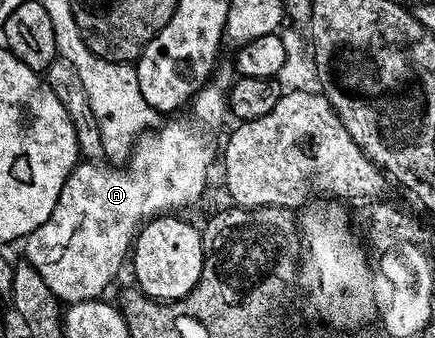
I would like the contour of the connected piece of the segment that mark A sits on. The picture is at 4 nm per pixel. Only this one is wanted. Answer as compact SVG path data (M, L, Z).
M209 81L209 82L205 83L203 89L201 89L200 92L198 92L196 94L195 99L192 100L192 102L190 104L190 110L192 110L192 119L176 119L176 118L180 118L180 117L172 117L172 118L169 118L172 120L170 120L169 123L165 125L165 127L157 126L155 129L149 129L149 130L145 131L144 134L141 135L139 139L137 139L136 144L132 146L132 153L131 153L131 155L129 155L127 164L123 169L121 169L119 166L116 166L116 165L105 165L103 162L100 162L100 161L80 161L80 162L77 162L76 168L73 169L73 171L70 173L70 177L68 178L68 180L65 181L65 183L62 185L62 193L60 194L60 196L58 197L58 201L54 205L54 209L50 213L50 217L46 221L42 221L42 225L38 225L38 229L34 229L32 232L30 232L30 234L28 234L26 237L26 242L23 244L23 246L25 245L25 247L24 247L25 253L23 253L23 254L26 256L26 259L32 264L34 269L36 269L38 271L38 273L41 274L42 280L46 281L46 283L48 284L50 289L53 290L54 294L57 296L57 298L59 300L63 301L65 304L68 304L68 305L71 303L76 303L76 302L84 302L87 299L99 300L101 298L101 296L104 295L103 291L106 290L107 287L110 286L111 283L115 281L116 274L118 274L120 271L120 266L122 266L123 263L125 265L126 260L129 258L129 255L130 255L130 248L133 246L134 240L135 240L142 224L145 221L163 216L165 213L179 212L179 211L176 211L179 209L179 207L188 207L191 205L191 203L196 203L199 201L200 198L203 197L204 186L206 186L208 183L208 170L211 169L212 162L214 162L215 159L217 162L217 159L218 159L218 139L217 139L217 143L216 143L216 130L218 130L219 127L223 125L224 115L225 115L225 119L226 119L226 112L228 111L228 92L226 90L225 84L222 85L222 84L216 83L216 82L217 81Z

